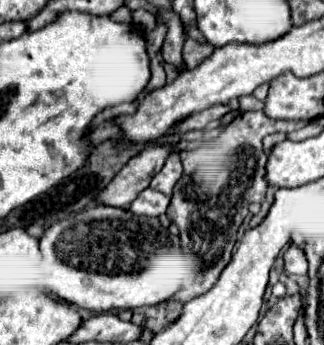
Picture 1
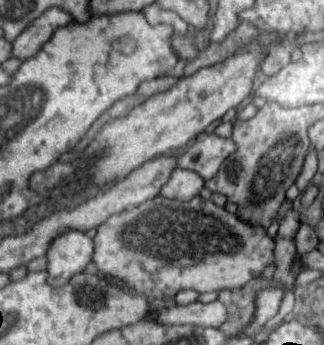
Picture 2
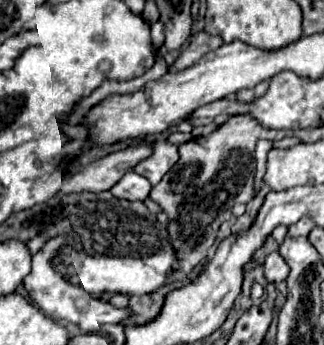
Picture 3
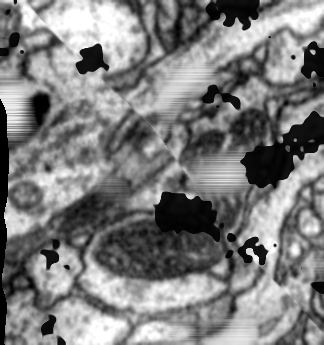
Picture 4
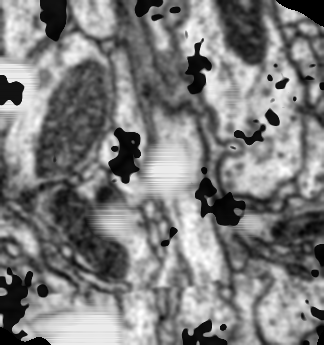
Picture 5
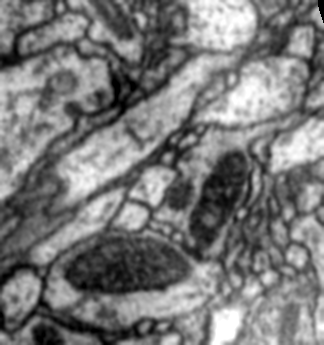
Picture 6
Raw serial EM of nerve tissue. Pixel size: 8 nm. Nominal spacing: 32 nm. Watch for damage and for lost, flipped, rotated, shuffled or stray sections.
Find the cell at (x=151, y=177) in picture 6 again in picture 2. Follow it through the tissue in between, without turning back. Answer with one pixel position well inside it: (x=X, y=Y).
(x=205, y=158)

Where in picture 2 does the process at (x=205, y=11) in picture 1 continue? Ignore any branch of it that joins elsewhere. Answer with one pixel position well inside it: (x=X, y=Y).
(x=287, y=1)

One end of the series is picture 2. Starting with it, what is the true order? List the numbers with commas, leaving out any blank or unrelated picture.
2, 6, 5, 3, 4, 1

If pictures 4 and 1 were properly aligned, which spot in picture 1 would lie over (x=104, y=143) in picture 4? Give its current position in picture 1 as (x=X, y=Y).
(x=73, y=136)

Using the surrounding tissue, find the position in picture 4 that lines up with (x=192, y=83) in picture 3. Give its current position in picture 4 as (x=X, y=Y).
(x=192, y=59)

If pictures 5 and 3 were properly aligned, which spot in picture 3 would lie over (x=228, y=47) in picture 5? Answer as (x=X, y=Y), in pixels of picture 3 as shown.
(x=14, y=130)

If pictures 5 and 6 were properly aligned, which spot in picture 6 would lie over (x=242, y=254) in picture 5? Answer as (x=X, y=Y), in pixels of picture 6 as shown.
(x=165, y=54)

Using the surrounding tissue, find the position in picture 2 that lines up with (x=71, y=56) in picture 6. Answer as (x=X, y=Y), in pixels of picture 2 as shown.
(x=137, y=20)

